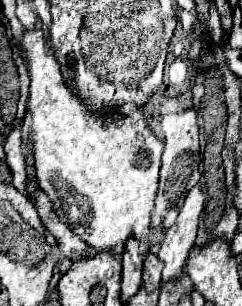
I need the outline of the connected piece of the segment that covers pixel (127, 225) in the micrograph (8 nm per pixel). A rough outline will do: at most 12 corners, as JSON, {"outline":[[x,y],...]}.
{"outline":[[40,22],[22,140],[38,188],[94,250],[152,230],[162,142],[132,102],[90,114]]}

